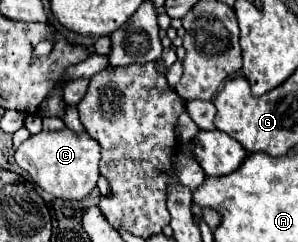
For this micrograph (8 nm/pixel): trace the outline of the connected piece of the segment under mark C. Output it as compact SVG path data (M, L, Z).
M40 131L16 149L16 163L30 173L30 177L50 195L66 201L80 201L92 193L100 177L100 145L88 133Z

